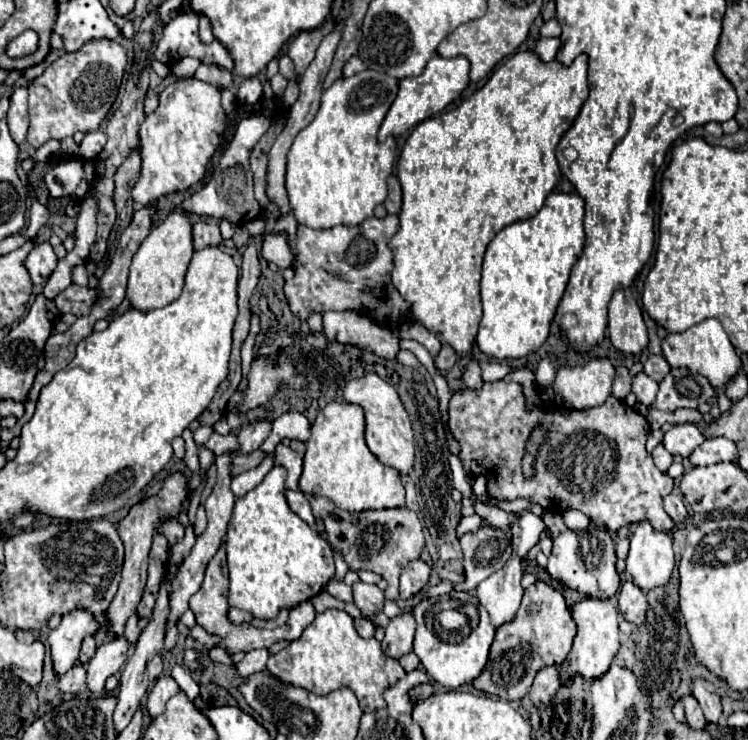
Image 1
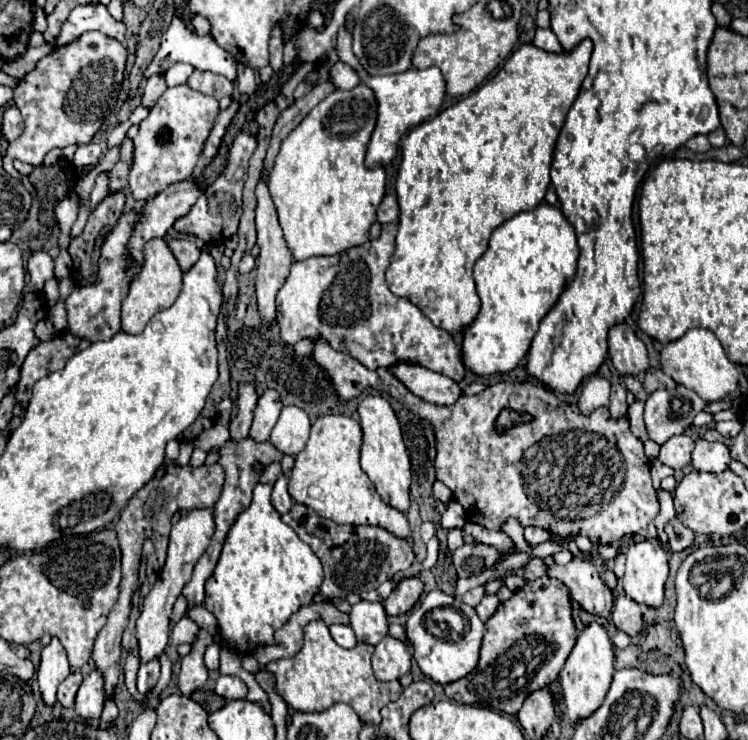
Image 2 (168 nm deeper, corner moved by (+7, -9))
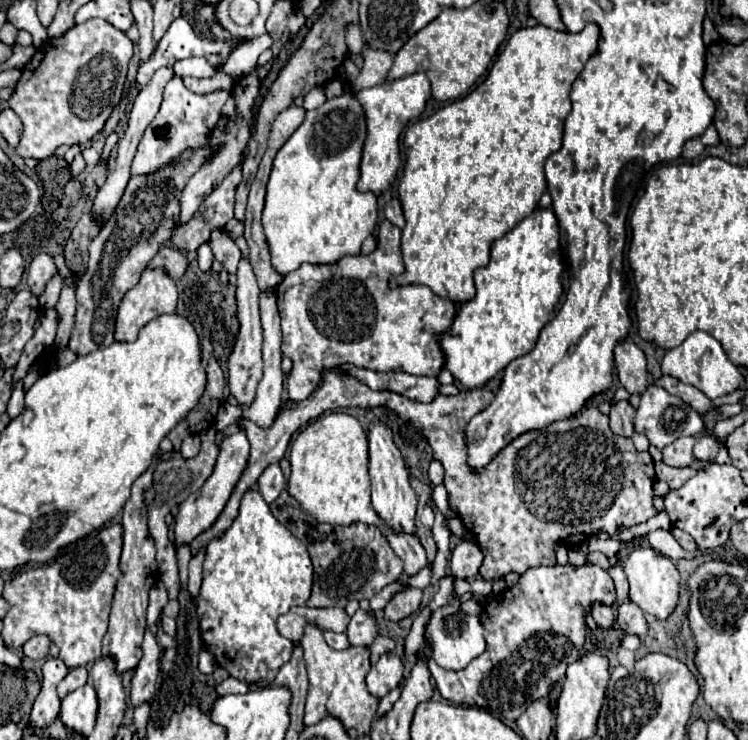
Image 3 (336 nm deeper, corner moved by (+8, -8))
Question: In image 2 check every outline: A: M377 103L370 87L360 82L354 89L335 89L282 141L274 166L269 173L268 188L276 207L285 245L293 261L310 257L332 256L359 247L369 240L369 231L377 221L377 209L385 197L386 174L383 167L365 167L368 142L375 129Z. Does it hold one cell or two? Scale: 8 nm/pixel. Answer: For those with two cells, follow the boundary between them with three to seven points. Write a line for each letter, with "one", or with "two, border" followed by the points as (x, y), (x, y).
A: one

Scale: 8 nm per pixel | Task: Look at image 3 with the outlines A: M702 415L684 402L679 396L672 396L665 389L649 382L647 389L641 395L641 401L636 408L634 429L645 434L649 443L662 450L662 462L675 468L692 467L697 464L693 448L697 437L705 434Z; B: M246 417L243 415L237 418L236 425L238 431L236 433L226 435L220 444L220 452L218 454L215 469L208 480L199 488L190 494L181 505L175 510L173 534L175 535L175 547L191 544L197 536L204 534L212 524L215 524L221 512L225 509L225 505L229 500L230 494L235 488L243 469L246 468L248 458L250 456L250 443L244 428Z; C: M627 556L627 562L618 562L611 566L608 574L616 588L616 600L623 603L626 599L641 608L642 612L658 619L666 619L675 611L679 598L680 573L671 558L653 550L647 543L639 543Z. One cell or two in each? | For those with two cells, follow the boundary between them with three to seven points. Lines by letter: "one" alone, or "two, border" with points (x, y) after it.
A: two, border (696, 438), (694, 436), (677, 437), (661, 449)
B: one
C: two, border (622, 564), (621, 566), (629, 586), (628, 598)

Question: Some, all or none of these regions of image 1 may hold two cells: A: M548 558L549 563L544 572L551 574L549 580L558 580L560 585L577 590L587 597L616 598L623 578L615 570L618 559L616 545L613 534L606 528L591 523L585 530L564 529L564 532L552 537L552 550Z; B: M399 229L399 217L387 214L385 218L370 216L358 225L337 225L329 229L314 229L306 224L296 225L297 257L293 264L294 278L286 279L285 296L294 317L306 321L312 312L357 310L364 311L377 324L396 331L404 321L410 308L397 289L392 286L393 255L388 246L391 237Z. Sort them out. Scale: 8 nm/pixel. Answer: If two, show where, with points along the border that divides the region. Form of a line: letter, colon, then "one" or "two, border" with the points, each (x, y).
A: one
B: one

